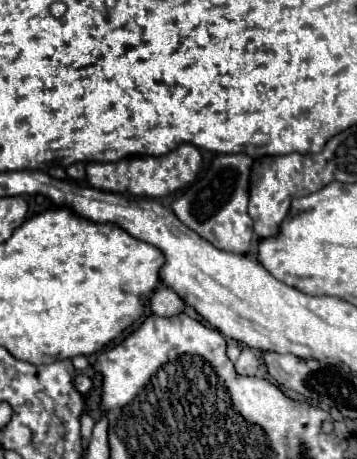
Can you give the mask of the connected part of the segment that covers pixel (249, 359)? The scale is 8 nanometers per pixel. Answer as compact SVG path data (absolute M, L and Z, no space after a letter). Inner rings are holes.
M244 346L240 358L236 360L236 372L240 376L254 376L258 366L260 366L260 360L254 356L254 352L248 346Z

